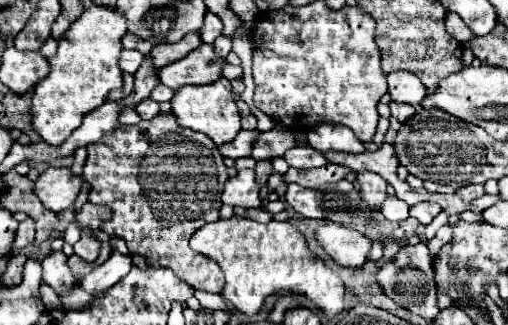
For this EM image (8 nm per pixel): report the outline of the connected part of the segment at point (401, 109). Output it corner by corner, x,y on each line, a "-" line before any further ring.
390,102
388,104
390,106
390,110
392,110
392,116
396,118
396,120
406,120
408,116
412,116
416,110
414,110
414,106
410,106
410,104
400,104
400,102

